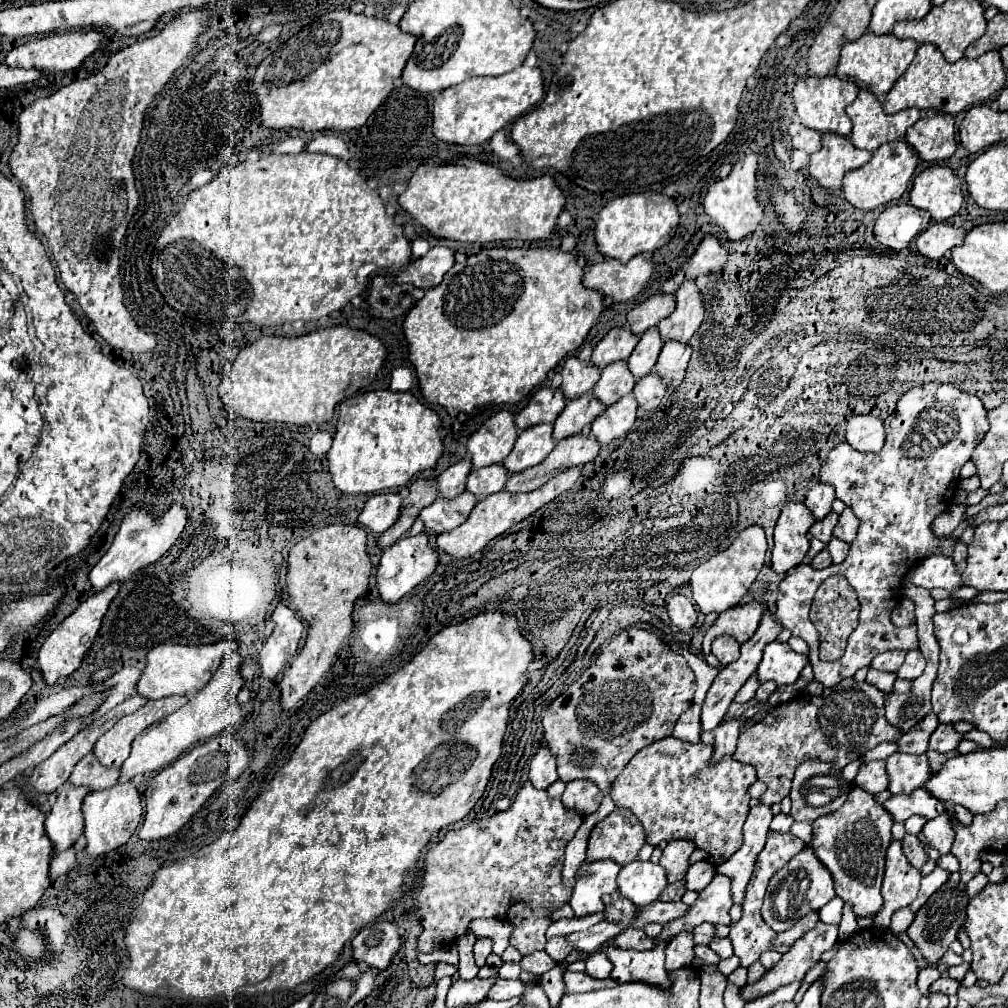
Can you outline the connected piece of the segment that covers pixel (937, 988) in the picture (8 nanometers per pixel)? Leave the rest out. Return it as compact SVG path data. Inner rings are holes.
M940 977L930 985L930 993L944 993L944 995L956 995L960 983L950 977Z

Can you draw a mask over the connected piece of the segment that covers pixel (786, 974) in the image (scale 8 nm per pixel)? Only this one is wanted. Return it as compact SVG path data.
M822 921L816 923L816 927L814 927L812 931L808 931L804 937L800 937L800 941L796 941L796 943L792 945L792 949L782 955L782 959L776 963L776 967L772 967L772 971L766 971L764 977L762 977L758 983L740 987L740 997L748 1003L748 1001L754 1001L754 999L758 999L758 997L762 997L762 995L768 995L768 993L776 991L776 989L782 987L782 985L788 985L788 983L792 983L792 981L802 981L802 979L804 979L804 973L806 973L812 965L818 963L820 955L822 955L824 951L830 951L830 949L836 945L836 939L838 939L838 927L826 925L826 923L822 923Z

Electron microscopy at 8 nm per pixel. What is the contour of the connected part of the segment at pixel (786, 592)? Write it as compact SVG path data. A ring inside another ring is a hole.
M926 383L922 387L912 387L908 393L904 393L898 403L896 411L886 419L886 445L882 451L864 455L856 453L848 443L836 445L826 461L820 467L820 481L828 483L836 489L836 499L846 503L846 507L852 509L852 513L860 519L858 527L858 537L850 545L850 553L844 563L840 565L830 565L826 569L814 569L810 565L798 565L784 577L784 581L778 587L778 607L776 607L776 617L784 625L784 629L790 629L792 635L802 637L810 649L808 659L814 669L816 681L820 681L824 687L834 687L846 677L854 677L854 673L862 667L868 667L872 657L884 651L892 649L902 649L902 651L912 651L918 649L918 637L916 637L916 627L896 627L890 623L890 613L894 605L900 599L900 589L902 589L902 579L908 571L908 559L924 559L932 553L944 553L952 555L956 541L946 539L946 537L934 537L930 523L934 517L938 517L942 511L950 508L950 501L953 501L956 487L958 487L958 477L962 465L972 457L972 451L980 443L982 435L988 433L988 417L982 401L976 395L964 393L954 385L946 383ZM832 575L844 575L854 591L858 593L860 601L860 623L856 631L848 637L846 653L842 659L832 661L832 663L822 663L819 659L818 647L820 637L815 627L810 627L808 611L810 603L814 599L816 589L820 583Z

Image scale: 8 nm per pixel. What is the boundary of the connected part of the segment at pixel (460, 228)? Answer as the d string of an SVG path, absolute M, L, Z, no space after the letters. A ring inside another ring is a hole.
M474 161L472 167L456 163L420 165L398 197L400 207L438 239L462 243L492 241L544 241L550 237L566 197L550 175L534 179L506 177L498 167Z

